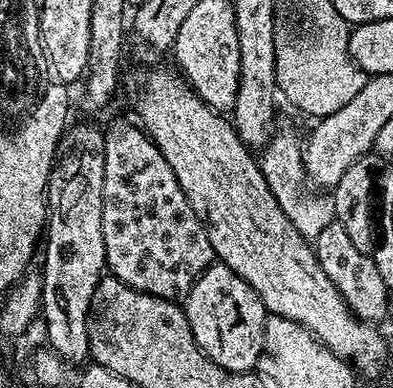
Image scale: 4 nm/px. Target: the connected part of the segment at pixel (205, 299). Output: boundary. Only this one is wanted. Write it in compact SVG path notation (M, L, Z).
M216 262L199 275L187 295L185 311L197 346L210 360L220 364L227 372L250 372L258 365L269 313L256 292L233 270L229 270L229 266Z

